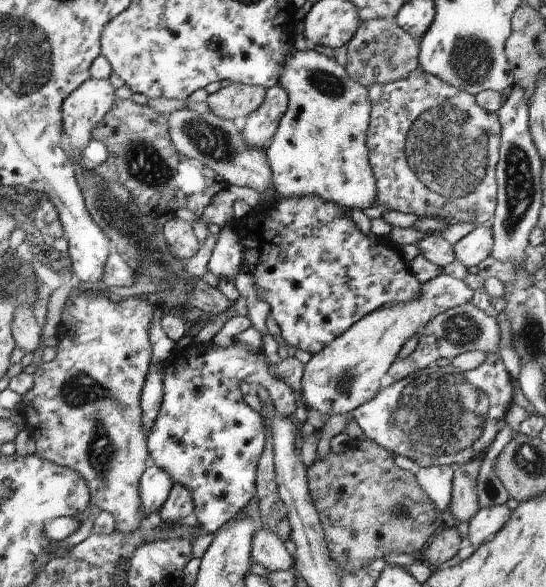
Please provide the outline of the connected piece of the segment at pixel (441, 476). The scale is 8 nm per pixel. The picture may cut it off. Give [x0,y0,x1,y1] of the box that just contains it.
[395,455,453,510]

